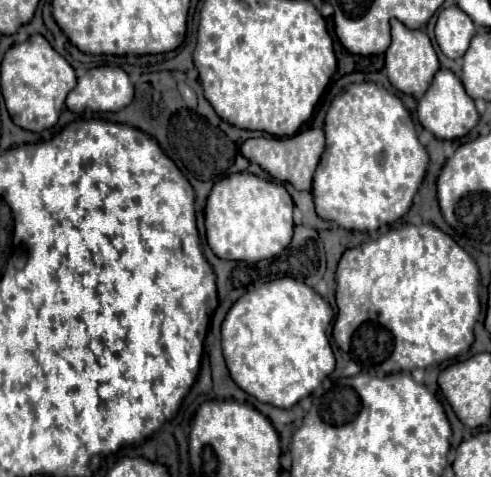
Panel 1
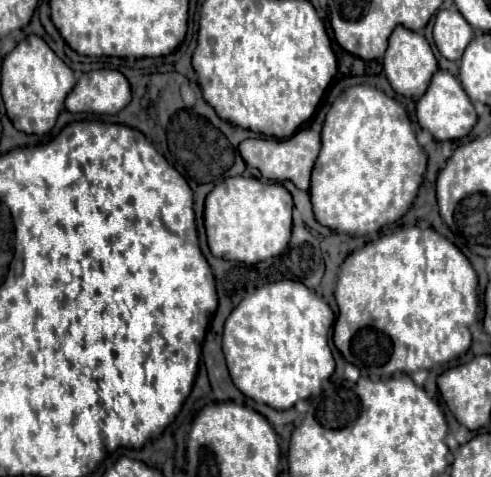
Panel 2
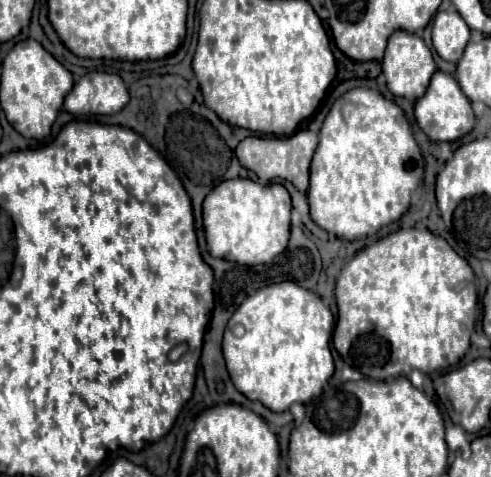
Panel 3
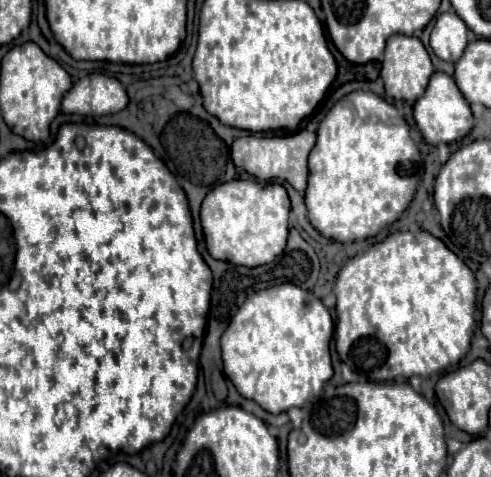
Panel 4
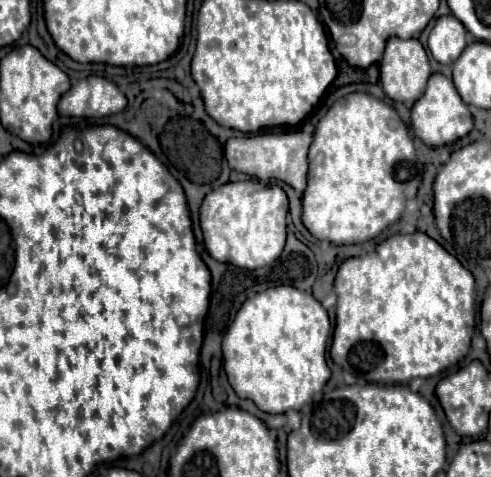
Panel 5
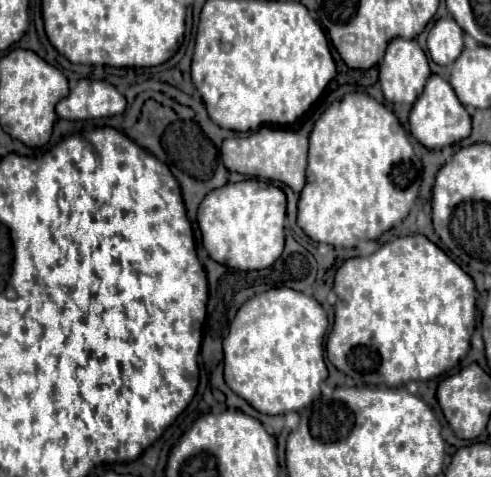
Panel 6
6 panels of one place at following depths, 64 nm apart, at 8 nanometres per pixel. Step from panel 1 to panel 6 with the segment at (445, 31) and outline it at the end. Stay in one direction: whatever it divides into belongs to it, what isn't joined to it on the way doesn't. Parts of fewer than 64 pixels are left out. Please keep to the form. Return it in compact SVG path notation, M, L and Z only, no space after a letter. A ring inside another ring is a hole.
M440 18L428 32L430 58L440 66L450 66L462 52L462 28L452 18Z

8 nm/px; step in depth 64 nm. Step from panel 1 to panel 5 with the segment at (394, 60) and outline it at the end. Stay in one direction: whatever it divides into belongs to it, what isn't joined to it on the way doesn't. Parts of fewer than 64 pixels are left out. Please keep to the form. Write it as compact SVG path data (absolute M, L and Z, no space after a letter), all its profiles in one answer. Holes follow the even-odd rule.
M390 38L380 64L380 80L388 98L416 102L430 78L430 62L418 40Z

